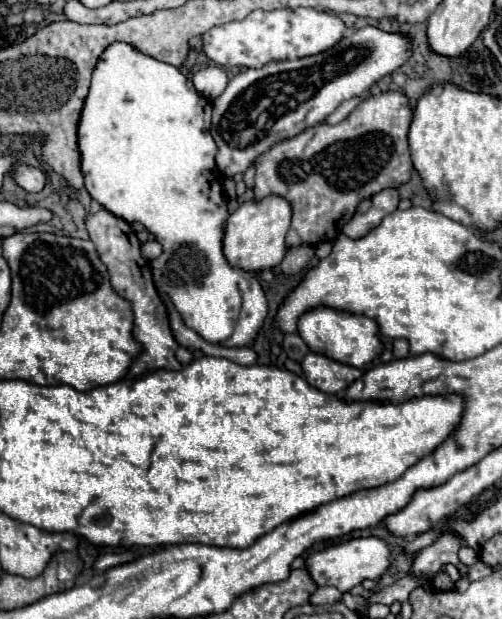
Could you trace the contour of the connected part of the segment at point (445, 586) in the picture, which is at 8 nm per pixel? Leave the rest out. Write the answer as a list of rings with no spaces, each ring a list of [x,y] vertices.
[[[444,570],[439,571],[432,581],[432,585],[436,590],[446,591],[453,588],[451,578],[445,574]]]

